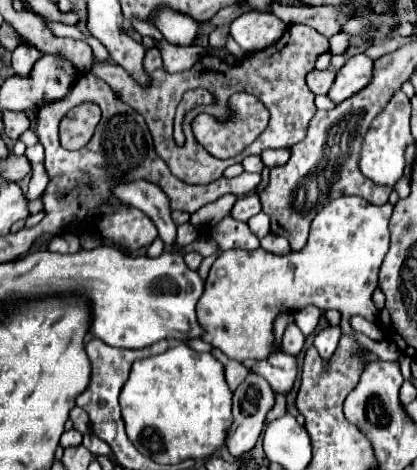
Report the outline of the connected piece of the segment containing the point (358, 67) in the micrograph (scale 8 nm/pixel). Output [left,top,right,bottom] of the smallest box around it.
[328,55,372,103]

